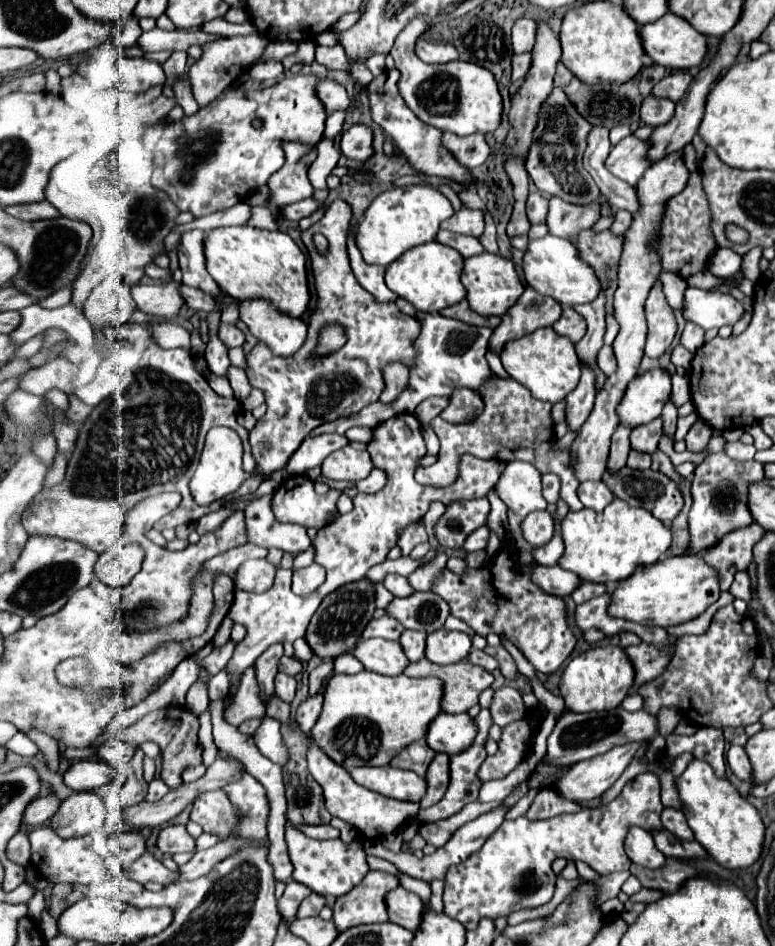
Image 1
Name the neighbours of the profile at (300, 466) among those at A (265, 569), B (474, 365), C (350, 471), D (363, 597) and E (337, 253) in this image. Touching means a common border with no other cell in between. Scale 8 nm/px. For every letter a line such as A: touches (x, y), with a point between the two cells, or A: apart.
A: apart
B: touches (328, 432)
C: touches (332, 451)
D: apart
E: touches (290, 458)

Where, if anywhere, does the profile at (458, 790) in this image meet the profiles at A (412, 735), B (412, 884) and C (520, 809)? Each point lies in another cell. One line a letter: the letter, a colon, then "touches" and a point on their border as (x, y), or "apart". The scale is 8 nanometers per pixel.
A: apart
B: apart
C: apart

